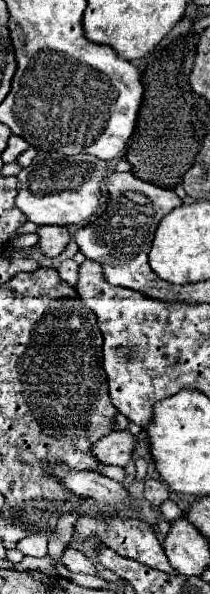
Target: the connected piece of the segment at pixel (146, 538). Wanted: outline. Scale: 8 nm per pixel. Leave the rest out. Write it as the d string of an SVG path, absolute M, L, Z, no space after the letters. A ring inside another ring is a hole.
M79 517L79 521L75 523L75 531L77 531L77 539L83 543L89 537L99 537L99 545L105 545L109 549L113 549L117 555L127 557L127 559L135 559L143 565L149 565L153 569L165 571L165 573L175 573L171 569L171 565L167 563L167 555L163 551L163 547L159 545L155 533L151 531L151 527L141 521L141 519L127 519L127 517L103 517L103 519L93 519L93 517Z

